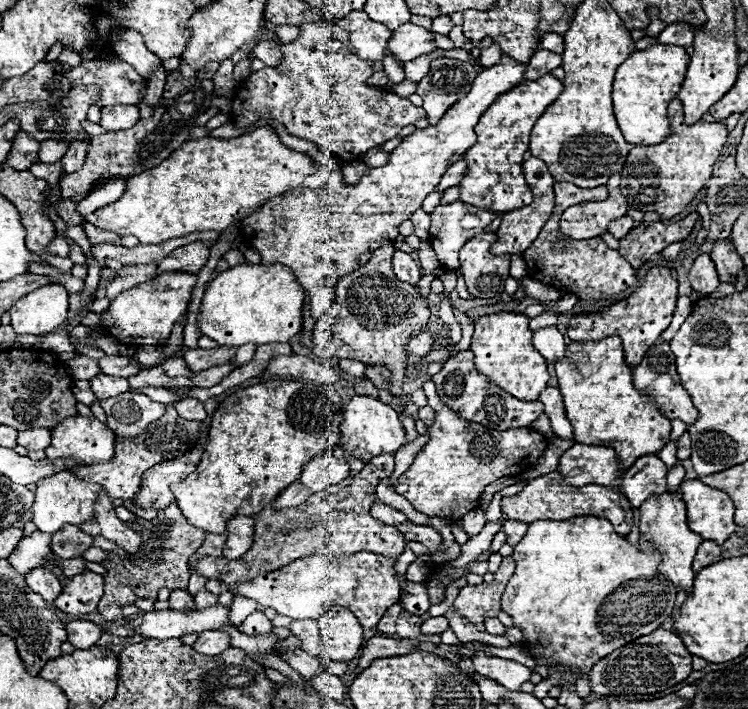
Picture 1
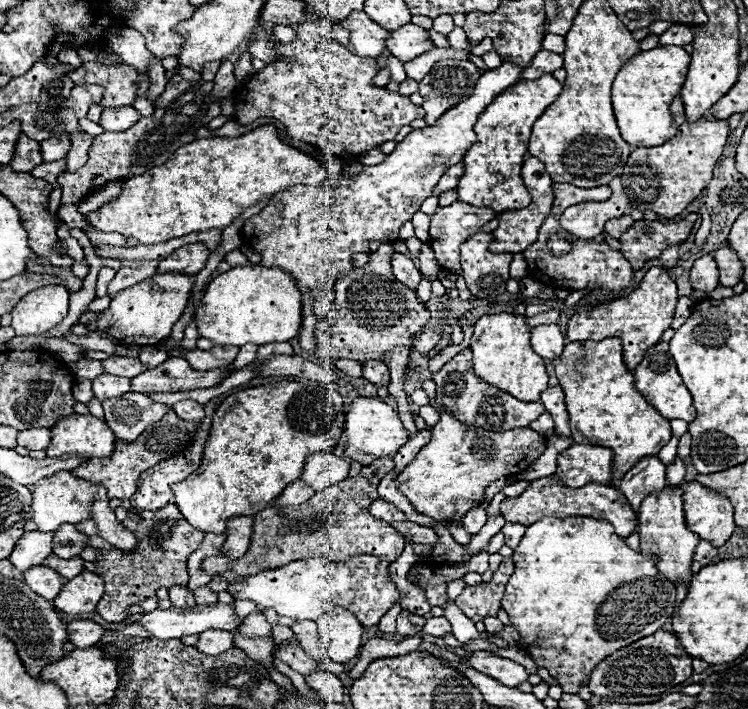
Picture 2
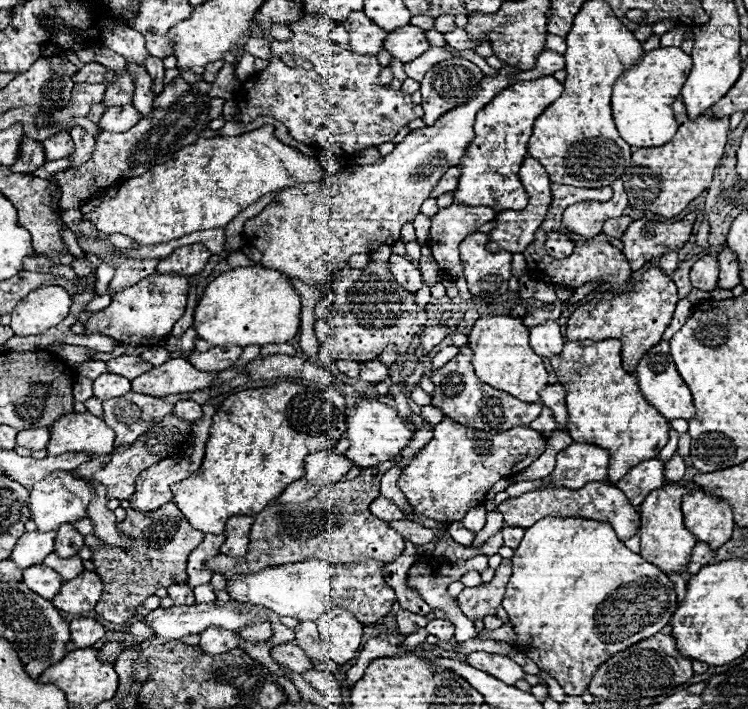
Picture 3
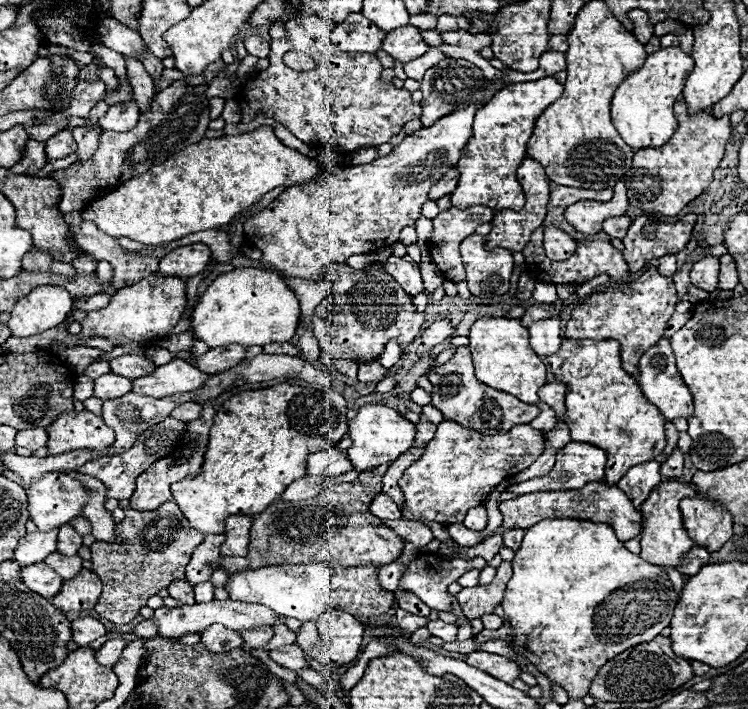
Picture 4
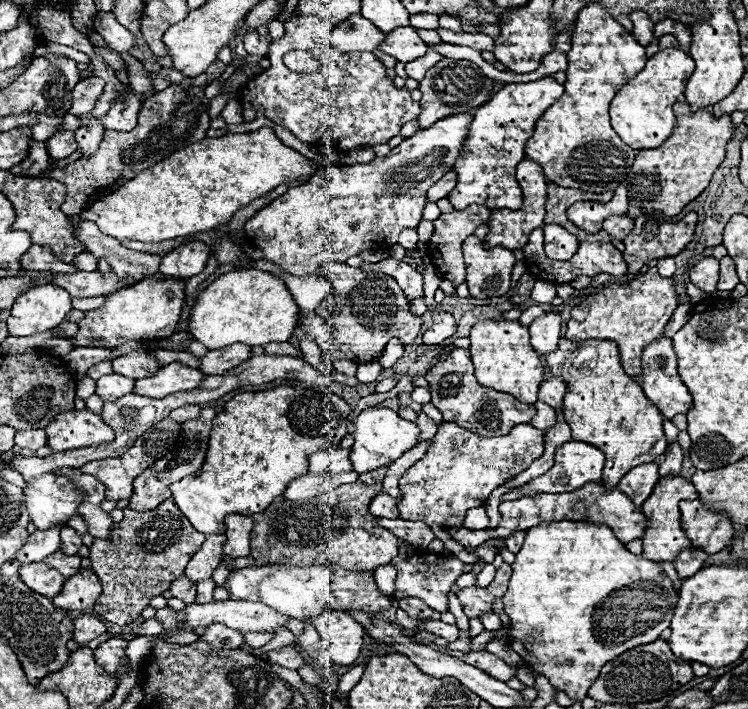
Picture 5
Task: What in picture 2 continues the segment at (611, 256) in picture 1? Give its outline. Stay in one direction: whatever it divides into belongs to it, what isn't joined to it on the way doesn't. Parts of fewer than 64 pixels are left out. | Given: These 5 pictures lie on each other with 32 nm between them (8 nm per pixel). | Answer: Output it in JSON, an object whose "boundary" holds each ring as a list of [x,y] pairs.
{"boundary":[[[553,183],[554,206],[550,216],[546,218],[546,222],[542,224],[540,232],[538,232],[538,240],[528,246],[522,254],[528,262],[528,276],[532,280],[538,282],[548,282],[552,288],[560,288],[560,290],[568,290],[568,292],[576,292],[576,290],[586,290],[586,296],[604,296],[604,294],[618,294],[624,288],[630,288],[634,284],[634,270],[628,264],[628,260],[614,248],[610,248],[604,242],[604,234],[600,234],[598,238],[590,238],[590,240],[578,240],[578,238],[570,238],[568,242],[572,244],[572,250],[562,254],[562,256],[554,256],[548,250],[548,240],[552,234],[558,234],[560,228],[560,216],[562,210],[566,210],[566,206],[572,206],[574,202],[586,202],[586,200],[606,200],[610,198],[610,188],[608,186],[600,186],[596,190],[580,190],[576,186],[568,183]]]}

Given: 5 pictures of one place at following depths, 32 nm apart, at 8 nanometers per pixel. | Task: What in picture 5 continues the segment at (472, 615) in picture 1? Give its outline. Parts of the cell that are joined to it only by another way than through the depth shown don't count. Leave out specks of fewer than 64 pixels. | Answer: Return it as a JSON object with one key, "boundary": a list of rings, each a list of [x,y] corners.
{"boundary":[[[504,562],[498,568],[496,578],[494,578],[494,582],[490,586],[486,586],[486,588],[478,588],[478,586],[462,588],[456,596],[458,596],[466,616],[468,618],[480,618],[486,612],[492,612],[492,604],[496,600],[500,600],[502,594],[506,592],[508,580],[510,580],[510,564]]]}

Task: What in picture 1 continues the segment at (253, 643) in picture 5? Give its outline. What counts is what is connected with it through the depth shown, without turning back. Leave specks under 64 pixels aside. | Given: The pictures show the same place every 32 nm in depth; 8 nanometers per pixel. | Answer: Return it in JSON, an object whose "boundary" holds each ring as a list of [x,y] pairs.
{"boundary":[[[256,610],[254,614],[250,614],[250,618],[246,618],[246,622],[240,626],[240,630],[248,636],[260,636],[260,634],[272,632],[272,624],[260,610]]]}

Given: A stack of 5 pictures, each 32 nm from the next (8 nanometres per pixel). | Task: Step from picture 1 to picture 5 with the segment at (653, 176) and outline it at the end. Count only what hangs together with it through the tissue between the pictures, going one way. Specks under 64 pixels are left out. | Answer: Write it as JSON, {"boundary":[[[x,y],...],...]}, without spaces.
{"boundary":[[[676,102],[674,112],[678,120],[674,134],[658,148],[640,150],[626,178],[630,206],[660,210],[666,216],[676,216],[688,202],[708,188],[714,170],[724,160],[726,142],[732,138],[730,116],[714,118],[706,110],[690,112],[686,102]]]}

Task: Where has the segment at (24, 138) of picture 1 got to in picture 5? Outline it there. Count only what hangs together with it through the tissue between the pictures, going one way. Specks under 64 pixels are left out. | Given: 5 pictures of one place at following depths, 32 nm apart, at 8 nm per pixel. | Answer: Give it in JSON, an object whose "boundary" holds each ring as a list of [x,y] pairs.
{"boundary":[[[30,142],[28,148],[28,156],[10,168],[12,174],[16,176],[28,176],[28,178],[36,178],[44,168],[48,166],[48,152],[46,152],[46,144],[44,142]]]}

